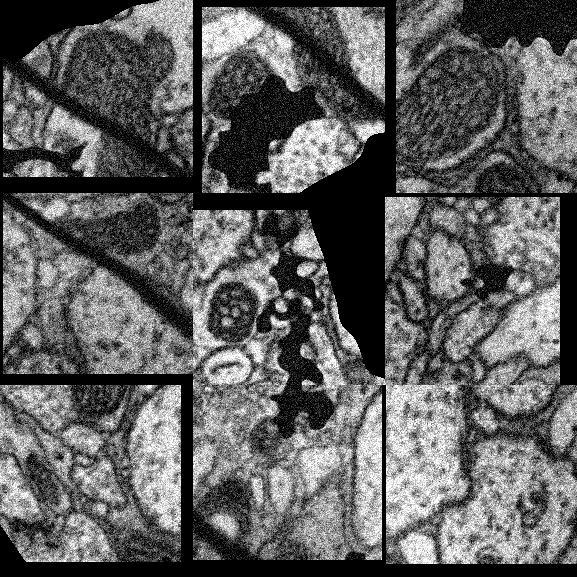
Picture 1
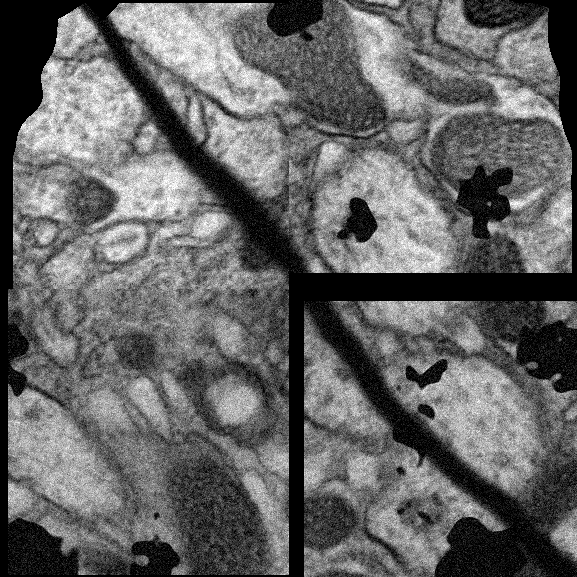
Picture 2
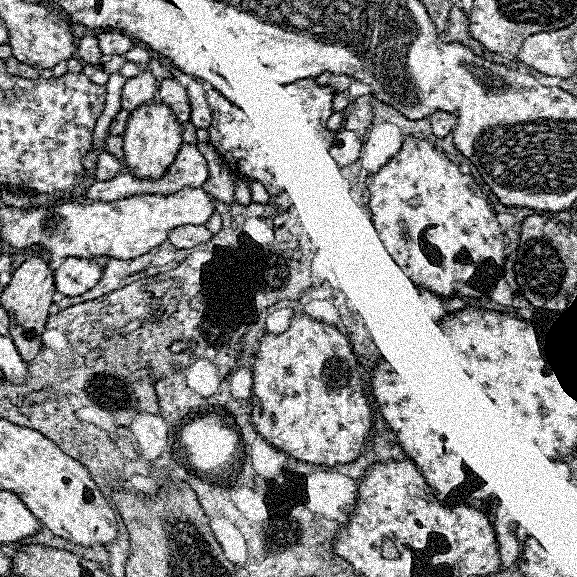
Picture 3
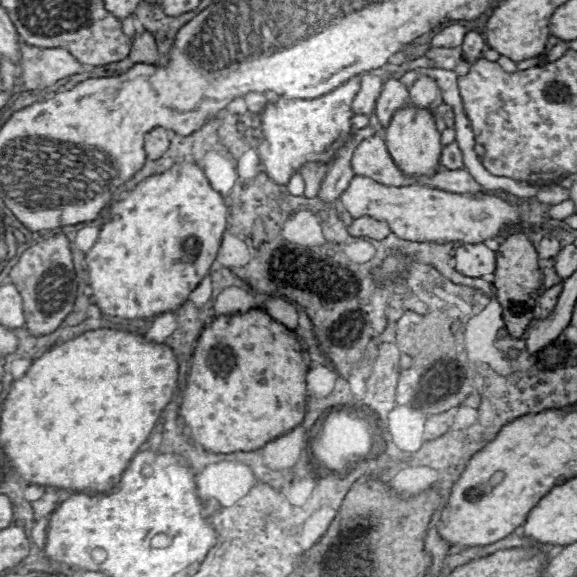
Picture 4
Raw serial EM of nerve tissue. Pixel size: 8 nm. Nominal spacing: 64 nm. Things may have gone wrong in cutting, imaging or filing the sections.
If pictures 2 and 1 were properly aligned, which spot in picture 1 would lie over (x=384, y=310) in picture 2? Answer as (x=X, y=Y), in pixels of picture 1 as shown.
(x=17, y=315)

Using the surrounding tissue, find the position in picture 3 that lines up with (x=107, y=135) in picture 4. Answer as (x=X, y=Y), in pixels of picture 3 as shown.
(x=488, y=119)

